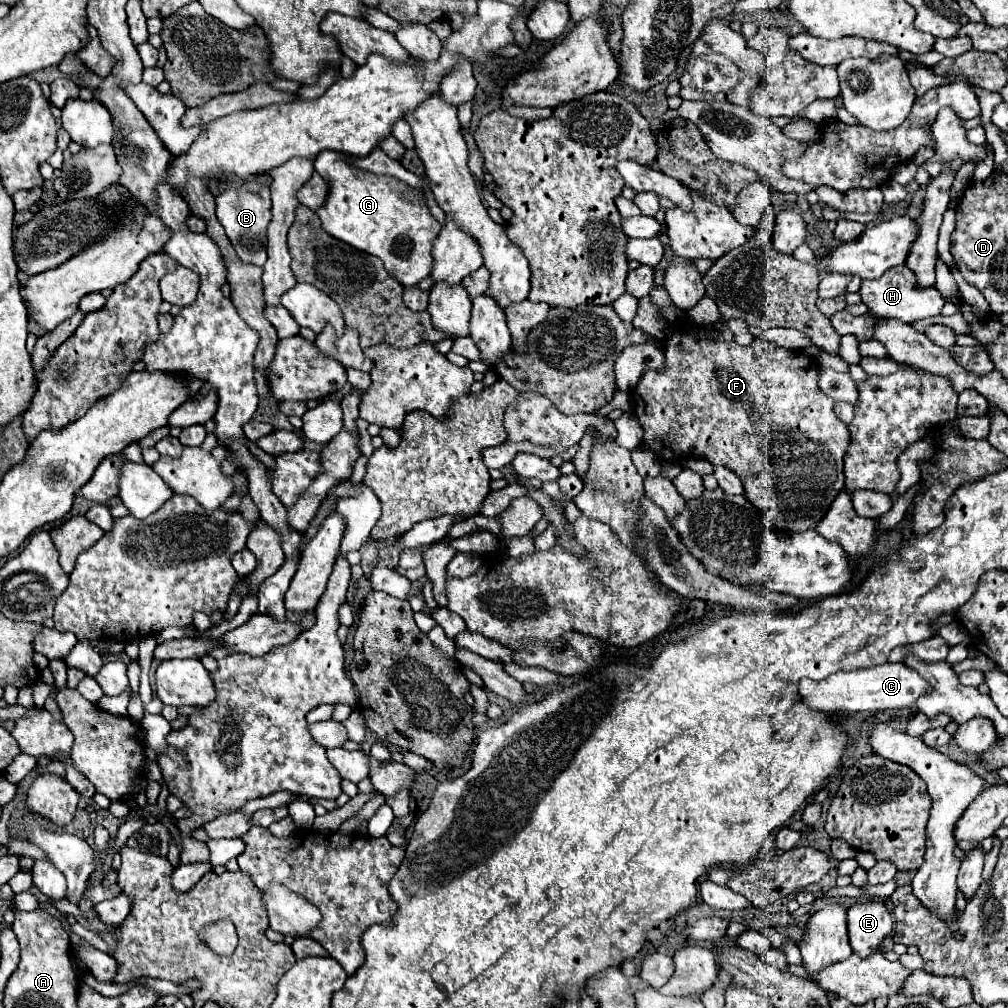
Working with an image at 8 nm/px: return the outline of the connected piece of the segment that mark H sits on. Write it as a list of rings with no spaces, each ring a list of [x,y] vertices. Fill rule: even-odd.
[[[898,265],[898,267],[888,269],[880,279],[862,281],[858,293],[862,297],[862,303],[870,309],[870,313],[874,313],[878,317],[888,317],[888,319],[890,317],[900,319],[904,323],[914,323],[920,319],[936,317],[936,315],[940,315],[940,309],[946,303],[934,287],[932,289],[916,287],[916,279],[912,277],[912,271],[908,271],[906,265]]]

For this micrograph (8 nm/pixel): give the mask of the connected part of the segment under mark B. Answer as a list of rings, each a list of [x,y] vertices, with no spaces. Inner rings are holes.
[[[246,181],[242,187],[236,191],[226,189],[216,197],[216,217],[226,229],[226,235],[236,249],[238,257],[244,263],[252,263],[262,267],[266,263],[266,229],[272,219],[272,201],[270,201],[270,189],[256,183],[256,181]]]

